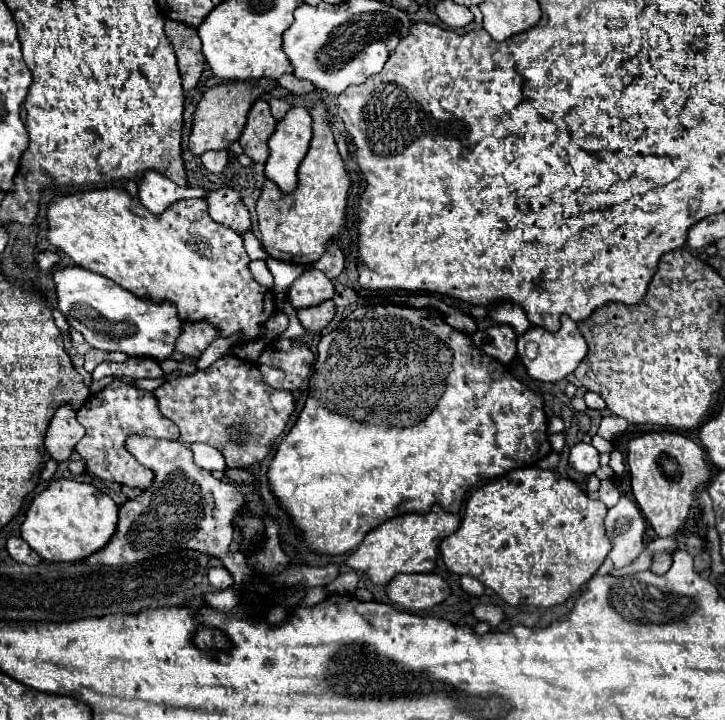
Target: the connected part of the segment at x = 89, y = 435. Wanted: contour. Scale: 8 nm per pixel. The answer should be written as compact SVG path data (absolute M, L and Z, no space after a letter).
M113 380L105 390L93 394L79 410L77 420L85 426L83 440L75 446L77 454L85 462L85 470L93 474L95 478L125 484L131 488L147 490L153 482L153 470L147 470L139 462L135 462L135 456L125 450L125 440L131 434L139 436L153 436L153 438L169 438L177 440L179 430L171 420L165 420L157 408L157 400L151 392L139 390L131 386L125 380Z

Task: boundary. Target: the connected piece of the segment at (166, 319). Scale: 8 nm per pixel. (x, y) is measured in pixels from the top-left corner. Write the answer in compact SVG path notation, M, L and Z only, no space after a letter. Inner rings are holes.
M81 266L57 268L51 274L57 292L57 306L67 322L79 330L85 340L99 350L121 350L127 356L147 356L165 360L175 350L175 340L181 332L181 320L173 306L145 302L105 276L99 276Z

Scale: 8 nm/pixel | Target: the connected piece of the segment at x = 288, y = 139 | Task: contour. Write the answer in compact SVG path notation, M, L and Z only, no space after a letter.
M291 106L291 112L287 112L279 122L269 138L269 158L265 162L265 176L271 178L283 192L291 192L297 186L297 168L301 160L305 158L311 142L311 114L303 106Z

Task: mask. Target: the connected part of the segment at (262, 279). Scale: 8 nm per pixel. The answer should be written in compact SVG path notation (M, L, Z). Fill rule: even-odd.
M255 260L255 262L251 262L251 264L249 264L249 270L251 270L253 278L255 278L261 286L265 286L265 288L273 288L273 276L271 276L271 272L269 272L269 268L265 266L263 260Z

